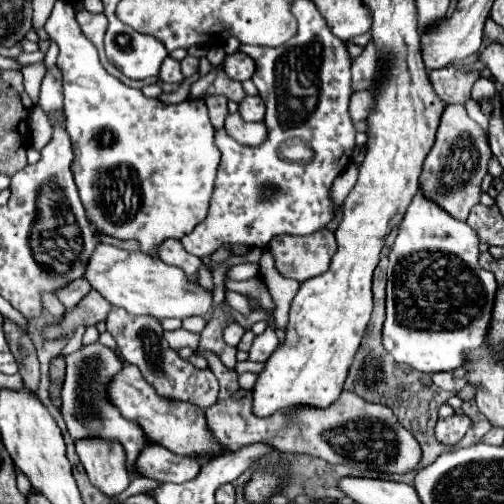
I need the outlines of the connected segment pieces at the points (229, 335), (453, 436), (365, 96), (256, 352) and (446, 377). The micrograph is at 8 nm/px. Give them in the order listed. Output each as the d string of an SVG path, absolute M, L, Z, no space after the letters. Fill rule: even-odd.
M230 322L230 324L224 328L224 340L226 340L230 346L236 346L236 344L240 342L242 334L244 334L244 328L238 326L238 324L232 324L232 322Z
M452 414L446 420L438 420L434 434L440 444L456 446L468 428L470 428L470 418L466 414Z
M372 90L358 91L351 96L349 112L354 122L366 120L366 116L374 110L374 92Z
M266 328L264 334L256 336L256 340L254 340L254 344L252 344L250 352L248 352L248 360L252 360L252 362L266 362L276 346L278 346L278 338L276 338L274 330Z
M438 372L438 374L432 374L432 382L442 388L442 390L448 390L448 392L458 392L466 386L466 380L464 378L454 378L450 372Z

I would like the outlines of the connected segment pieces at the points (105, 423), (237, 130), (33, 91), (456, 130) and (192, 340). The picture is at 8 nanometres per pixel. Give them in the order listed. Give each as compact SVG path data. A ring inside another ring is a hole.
M94 342L66 356L66 364L68 368L62 388L62 416L66 420L68 432L74 440L82 436L106 436L110 440L122 440L122 446L128 454L128 470L132 470L134 460L138 458L140 450L146 446L148 440L146 436L142 436L142 428L138 428L138 424L130 424L130 420L122 418L118 408L114 408L106 400L106 384L110 382L110 376L114 376L122 368L120 358L110 348Z
M228 114L224 128L234 140L246 146L262 144L262 140L266 138L264 122L244 122L240 114Z
M44 60L40 62L34 62L34 64L28 64L22 68L22 76L24 76L24 88L28 92L28 96L34 100L34 104L38 102L38 88L40 88L40 82L42 82L42 76L46 74L46 66L44 66Z
M448 104L436 132L434 148L424 162L424 170L420 176L422 194L438 204L452 218L466 220L472 206L480 202L480 184L488 172L490 156L492 152L484 130L466 114L466 108L462 104Z
M184 328L172 330L172 332L164 332L164 338L168 340L168 344L170 344L172 350L180 350L180 348L184 348L184 346L188 346L188 348L192 348L192 350L198 348L198 336L200 336L200 334L188 332L188 330L184 330Z

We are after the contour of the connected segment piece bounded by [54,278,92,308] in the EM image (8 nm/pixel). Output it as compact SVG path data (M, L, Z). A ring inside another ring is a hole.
M74 280L70 284L66 284L64 288L56 290L54 294L58 296L58 300L66 306L66 308L74 308L74 304L78 304L88 292L90 292L90 284L86 284L86 280Z

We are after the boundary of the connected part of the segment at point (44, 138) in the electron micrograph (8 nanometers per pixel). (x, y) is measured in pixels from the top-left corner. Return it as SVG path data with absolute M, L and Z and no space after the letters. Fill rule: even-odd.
M36 108L32 110L32 116L30 116L30 148L34 150L42 150L52 138L52 126L44 114L42 108Z

